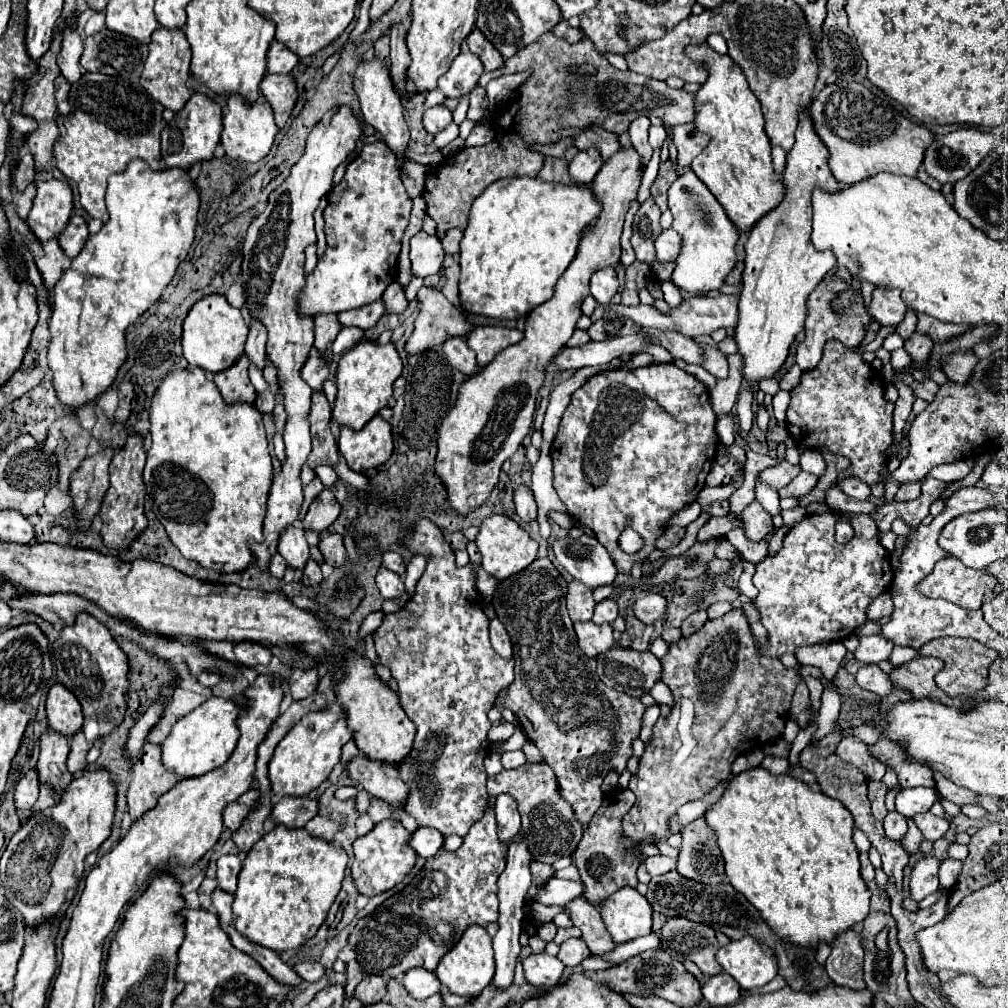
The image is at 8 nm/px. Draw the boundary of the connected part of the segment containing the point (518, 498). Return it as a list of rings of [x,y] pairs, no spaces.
[[[519,486],[515,490],[515,510],[519,514],[519,518],[527,524],[535,522],[537,520],[537,504],[535,504],[535,498],[531,494],[529,488],[525,486]]]

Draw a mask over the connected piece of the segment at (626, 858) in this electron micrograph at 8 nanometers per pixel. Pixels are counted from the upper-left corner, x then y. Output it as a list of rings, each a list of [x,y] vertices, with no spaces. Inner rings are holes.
[[[615,788],[613,792],[609,792],[605,796],[607,804],[601,804],[601,808],[597,810],[597,814],[593,816],[589,830],[585,832],[585,836],[581,838],[577,850],[575,850],[575,864],[581,872],[581,880],[585,884],[585,898],[593,904],[597,904],[599,900],[609,898],[613,892],[617,892],[623,886],[637,886],[637,858],[627,854],[627,846],[629,842],[623,840],[621,834],[621,820],[623,816],[631,810],[633,802],[635,802],[635,794],[629,788]]]

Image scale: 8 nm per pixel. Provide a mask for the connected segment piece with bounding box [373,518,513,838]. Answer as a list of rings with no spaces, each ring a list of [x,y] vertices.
[[[419,518],[411,528],[403,528],[403,536],[413,554],[427,556],[427,568],[417,582],[415,596],[399,612],[385,614],[383,624],[377,628],[377,634],[373,634],[381,662],[391,668],[399,684],[401,706],[417,726],[417,736],[405,764],[395,766],[401,780],[409,786],[409,798],[401,806],[401,812],[411,814],[419,826],[439,830],[445,838],[451,834],[465,838],[473,822],[483,818],[487,806],[487,774],[483,768],[483,760],[489,754],[487,732],[491,728],[487,712],[499,690],[513,682],[513,660],[503,660],[499,654],[493,654],[489,618],[477,606],[479,594],[473,588],[475,578],[471,566],[457,568],[455,554],[437,524],[429,518]]]

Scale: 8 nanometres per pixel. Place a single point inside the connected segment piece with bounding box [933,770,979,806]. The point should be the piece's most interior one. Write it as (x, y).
(958, 794)

